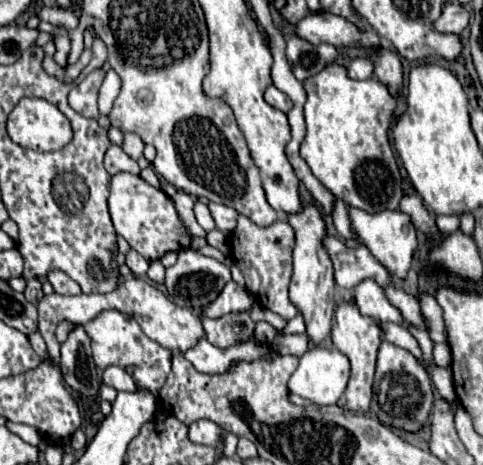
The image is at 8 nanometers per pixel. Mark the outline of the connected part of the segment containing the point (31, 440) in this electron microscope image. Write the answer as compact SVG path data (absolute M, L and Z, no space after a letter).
M8 422L6 426L8 426L14 434L18 434L24 442L28 442L28 444L32 444L32 446L36 446L36 444L42 440L42 434L40 434L36 428L28 426L28 424L14 424L14 422Z

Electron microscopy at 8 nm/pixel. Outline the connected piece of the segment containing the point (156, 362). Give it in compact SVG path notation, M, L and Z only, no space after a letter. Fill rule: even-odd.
M116 310L102 312L100 316L96 316L96 320L86 322L84 330L90 338L92 356L94 356L94 362L98 368L108 368L112 364L120 366L136 380L138 386L142 386L144 390L152 392L158 398L158 392L172 366L172 352L168 348L152 342L148 336L144 336L144 332L136 324L136 320L132 320L130 316L124 316L122 312L116 312Z

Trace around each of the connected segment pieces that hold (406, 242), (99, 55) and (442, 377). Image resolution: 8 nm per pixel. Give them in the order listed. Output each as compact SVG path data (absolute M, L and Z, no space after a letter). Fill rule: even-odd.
M352 206L348 208L348 216L350 216L350 226L354 234L360 238L362 244L368 246L368 250L376 256L376 260L380 260L380 264L384 264L392 272L392 276L406 278L406 272L410 270L412 256L416 250L416 228L410 216L398 210L382 210L382 212L370 214L362 208L352 208Z
M100 38L94 40L94 44L92 44L92 54L94 54L94 58L92 58L92 62L86 66L84 74L92 72L92 70L96 70L96 68L102 68L102 64L106 62L106 44L104 44Z
M424 366L428 370L428 374L432 376L432 382L436 384L438 392L446 398L446 400L454 400L454 390L452 390L452 374L446 368L438 368L438 366Z

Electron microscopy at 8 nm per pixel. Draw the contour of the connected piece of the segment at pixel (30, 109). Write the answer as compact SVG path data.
M22 98L8 116L8 134L16 144L38 152L60 150L64 148L64 144L68 144L68 140L72 140L72 128L68 124L68 118L44 98Z

